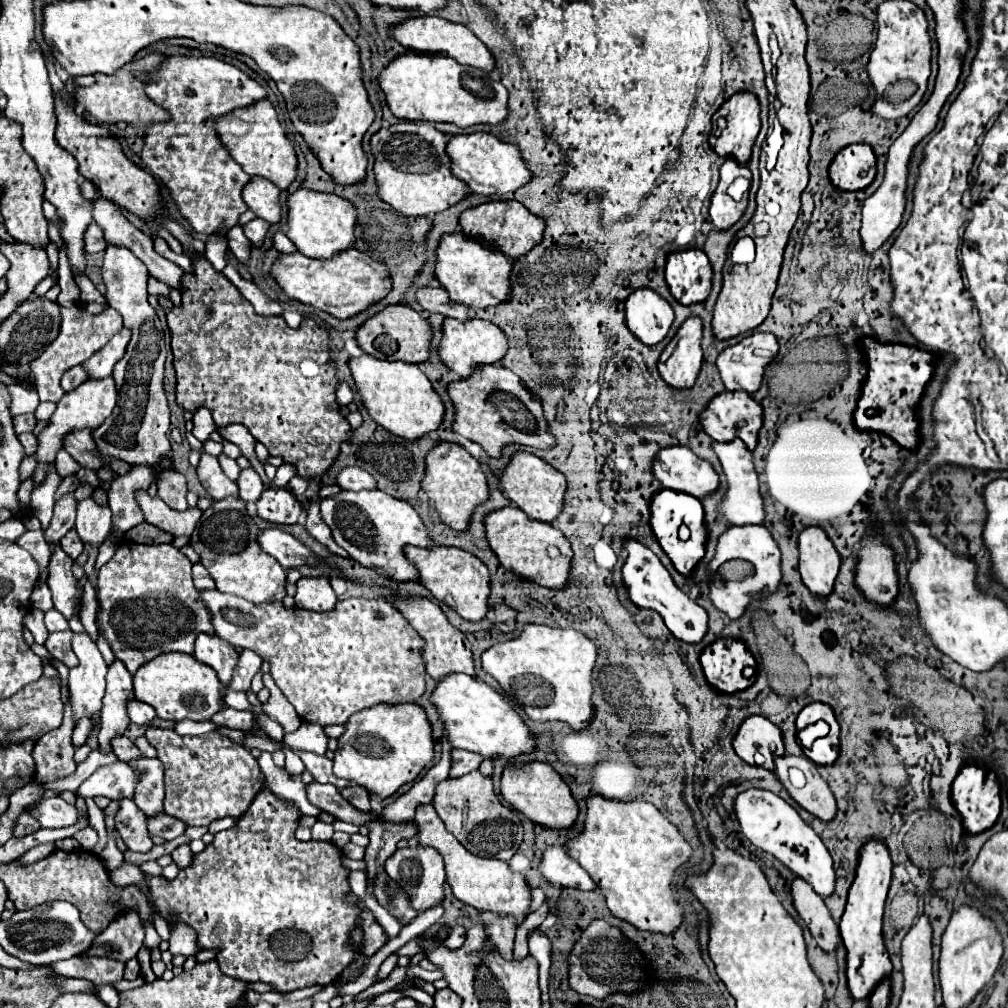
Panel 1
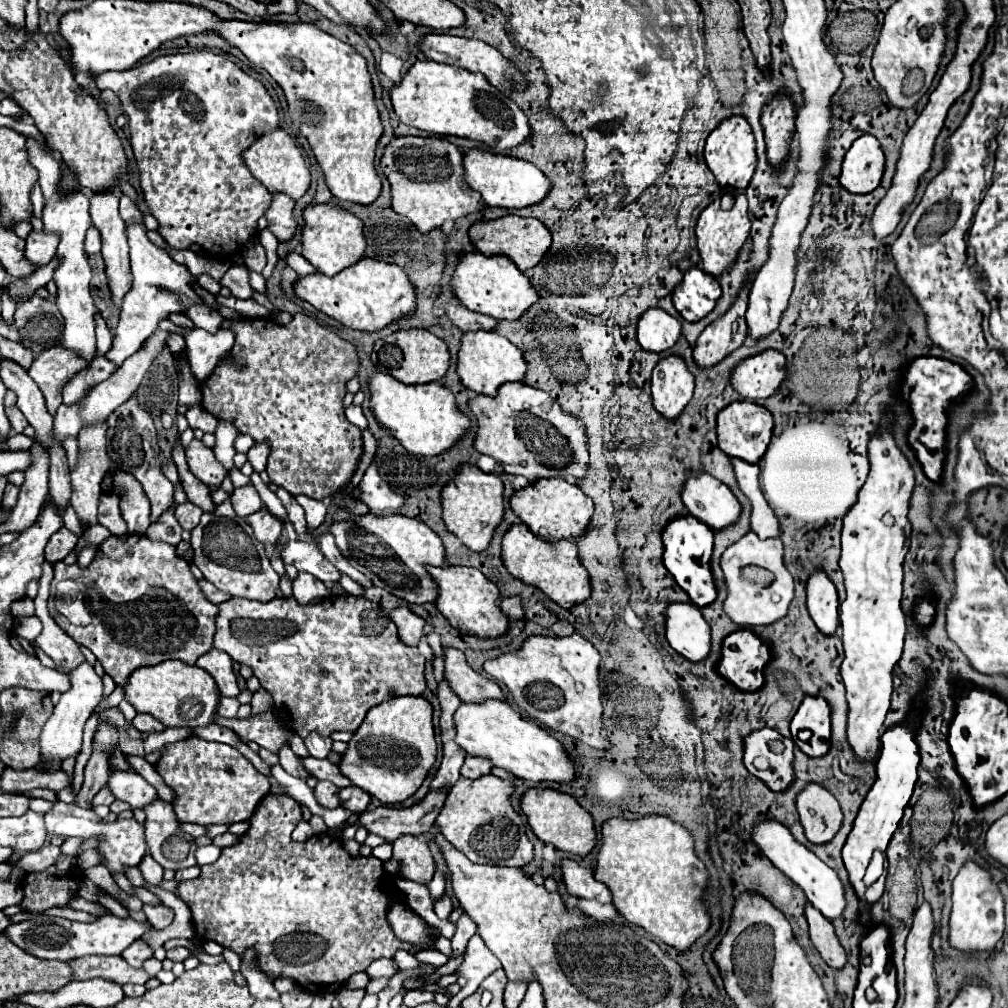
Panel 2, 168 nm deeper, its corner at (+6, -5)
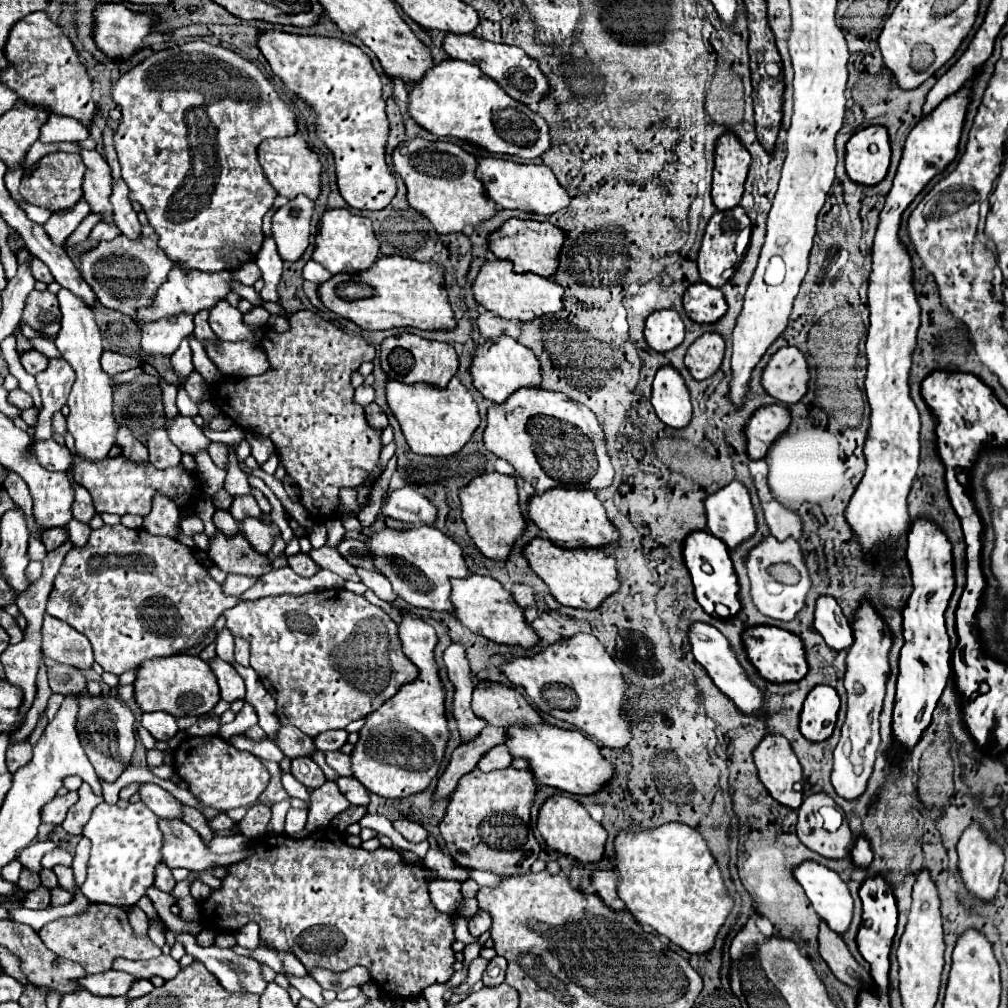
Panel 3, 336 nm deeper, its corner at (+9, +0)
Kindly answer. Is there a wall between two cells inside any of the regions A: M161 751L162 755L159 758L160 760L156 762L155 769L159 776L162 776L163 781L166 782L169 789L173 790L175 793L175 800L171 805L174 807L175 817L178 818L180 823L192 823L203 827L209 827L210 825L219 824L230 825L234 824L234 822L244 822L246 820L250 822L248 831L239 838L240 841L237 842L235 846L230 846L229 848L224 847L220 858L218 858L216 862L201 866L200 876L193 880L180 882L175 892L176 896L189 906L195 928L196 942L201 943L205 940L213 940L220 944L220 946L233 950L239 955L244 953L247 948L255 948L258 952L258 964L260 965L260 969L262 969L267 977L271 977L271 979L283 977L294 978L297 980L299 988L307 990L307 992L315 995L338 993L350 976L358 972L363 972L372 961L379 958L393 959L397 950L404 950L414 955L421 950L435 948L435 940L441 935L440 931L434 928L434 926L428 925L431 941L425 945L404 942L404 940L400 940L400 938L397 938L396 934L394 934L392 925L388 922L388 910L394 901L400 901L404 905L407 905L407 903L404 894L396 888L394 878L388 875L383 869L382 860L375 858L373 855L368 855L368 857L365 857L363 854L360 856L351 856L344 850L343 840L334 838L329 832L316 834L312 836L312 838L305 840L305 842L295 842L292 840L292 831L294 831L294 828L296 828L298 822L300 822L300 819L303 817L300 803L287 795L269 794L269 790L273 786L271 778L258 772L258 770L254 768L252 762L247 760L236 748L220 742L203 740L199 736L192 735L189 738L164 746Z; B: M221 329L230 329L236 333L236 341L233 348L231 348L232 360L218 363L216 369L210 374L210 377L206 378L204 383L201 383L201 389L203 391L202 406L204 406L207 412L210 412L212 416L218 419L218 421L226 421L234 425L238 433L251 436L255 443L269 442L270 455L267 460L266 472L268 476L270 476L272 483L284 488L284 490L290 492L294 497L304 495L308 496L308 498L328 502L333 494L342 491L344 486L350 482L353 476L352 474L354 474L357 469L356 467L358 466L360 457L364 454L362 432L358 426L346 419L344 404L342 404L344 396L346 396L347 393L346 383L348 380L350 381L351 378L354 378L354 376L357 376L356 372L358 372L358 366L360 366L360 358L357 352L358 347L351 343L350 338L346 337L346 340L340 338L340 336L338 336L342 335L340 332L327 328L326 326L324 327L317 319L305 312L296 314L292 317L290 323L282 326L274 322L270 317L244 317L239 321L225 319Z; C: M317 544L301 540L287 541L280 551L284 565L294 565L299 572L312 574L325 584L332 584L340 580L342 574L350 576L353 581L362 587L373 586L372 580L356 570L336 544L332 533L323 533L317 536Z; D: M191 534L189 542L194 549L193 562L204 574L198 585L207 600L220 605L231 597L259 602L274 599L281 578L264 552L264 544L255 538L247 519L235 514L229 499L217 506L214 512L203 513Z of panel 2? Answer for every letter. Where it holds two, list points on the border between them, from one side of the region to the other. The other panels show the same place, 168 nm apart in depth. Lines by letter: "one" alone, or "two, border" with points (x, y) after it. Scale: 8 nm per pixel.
A: two, border (268, 792), (259, 802), (249, 820)
B: one
C: two, border (317, 541), (319, 550), (342, 573)
D: two, border (204, 579), (210, 581), (218, 589), (231, 596)

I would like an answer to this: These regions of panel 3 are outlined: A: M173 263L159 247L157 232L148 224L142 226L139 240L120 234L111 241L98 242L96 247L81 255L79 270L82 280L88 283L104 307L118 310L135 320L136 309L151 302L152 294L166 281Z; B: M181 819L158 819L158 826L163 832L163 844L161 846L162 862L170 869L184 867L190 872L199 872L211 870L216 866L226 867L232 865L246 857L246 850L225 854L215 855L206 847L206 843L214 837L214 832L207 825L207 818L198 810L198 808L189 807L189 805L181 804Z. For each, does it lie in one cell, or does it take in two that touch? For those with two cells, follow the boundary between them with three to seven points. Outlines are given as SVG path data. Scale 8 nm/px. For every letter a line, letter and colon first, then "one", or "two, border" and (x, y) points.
A: one
B: two, border (181, 819), (192, 827), (205, 843)

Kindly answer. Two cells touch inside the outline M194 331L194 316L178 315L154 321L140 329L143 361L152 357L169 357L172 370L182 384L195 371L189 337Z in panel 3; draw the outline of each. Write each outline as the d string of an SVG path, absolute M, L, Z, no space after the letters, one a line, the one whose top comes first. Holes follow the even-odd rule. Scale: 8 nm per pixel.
M178 315L154 321L140 329L140 349L143 361L152 357L169 357L179 343L194 331L194 316Z
M189 335L188 337L185 337L181 343L179 343L179 347L177 348L177 351L171 355L171 364L172 364L172 370L177 377L180 378L180 381L182 384L187 380L189 375L195 371L193 366L193 356L192 351L189 347Z

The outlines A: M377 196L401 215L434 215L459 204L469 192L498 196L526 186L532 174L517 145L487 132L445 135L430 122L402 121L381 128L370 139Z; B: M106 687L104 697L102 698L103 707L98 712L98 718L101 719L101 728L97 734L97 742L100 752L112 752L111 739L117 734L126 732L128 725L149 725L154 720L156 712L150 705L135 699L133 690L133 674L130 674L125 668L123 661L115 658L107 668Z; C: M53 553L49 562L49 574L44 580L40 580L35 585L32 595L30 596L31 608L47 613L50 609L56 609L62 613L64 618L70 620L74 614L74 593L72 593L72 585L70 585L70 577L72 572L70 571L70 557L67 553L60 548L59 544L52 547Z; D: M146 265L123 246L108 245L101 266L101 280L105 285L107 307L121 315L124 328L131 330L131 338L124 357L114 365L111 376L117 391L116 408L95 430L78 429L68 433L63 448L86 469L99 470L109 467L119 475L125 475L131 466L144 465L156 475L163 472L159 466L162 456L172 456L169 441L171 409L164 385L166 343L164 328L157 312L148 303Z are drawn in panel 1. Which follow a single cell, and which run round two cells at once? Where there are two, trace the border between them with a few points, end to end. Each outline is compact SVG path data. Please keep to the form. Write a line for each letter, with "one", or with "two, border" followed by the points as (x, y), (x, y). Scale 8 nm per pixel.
A: two, border (449, 136), (444, 148), (450, 161), (449, 171), (461, 180), (469, 191)
B: two, border (134, 698), (131, 698), (125, 704), (127, 716), (131, 721)
C: two, border (43, 581), (49, 588), (53, 608)
D: two, border (92, 430), (91, 437), (95, 450), (101, 456), (115, 457), (131, 465)

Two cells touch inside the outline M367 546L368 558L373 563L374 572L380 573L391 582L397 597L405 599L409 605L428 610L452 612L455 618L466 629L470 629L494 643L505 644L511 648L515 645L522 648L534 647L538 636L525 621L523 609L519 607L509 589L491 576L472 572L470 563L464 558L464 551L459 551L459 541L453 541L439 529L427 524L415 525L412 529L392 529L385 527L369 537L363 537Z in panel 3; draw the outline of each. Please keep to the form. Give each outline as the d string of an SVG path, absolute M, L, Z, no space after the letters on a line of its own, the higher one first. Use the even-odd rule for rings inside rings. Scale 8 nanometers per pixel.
M427 524L415 525L412 529L392 529L385 527L369 537L363 537L368 558L373 563L374 572L380 573L391 582L397 597L405 599L409 605L428 610L453 612L451 604L451 578L470 576L470 563L459 551L459 541L453 541L439 529Z
M471 572L470 576L451 578L451 604L453 615L461 625L494 643L505 644L511 648L515 645L522 648L534 647L538 636L525 621L523 609L519 607L509 589L491 576Z

